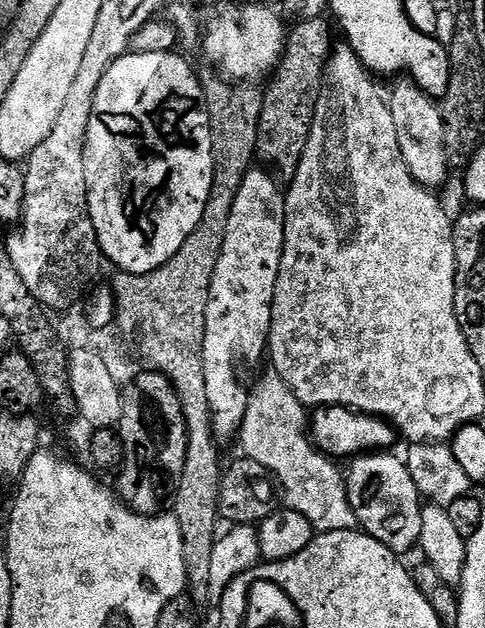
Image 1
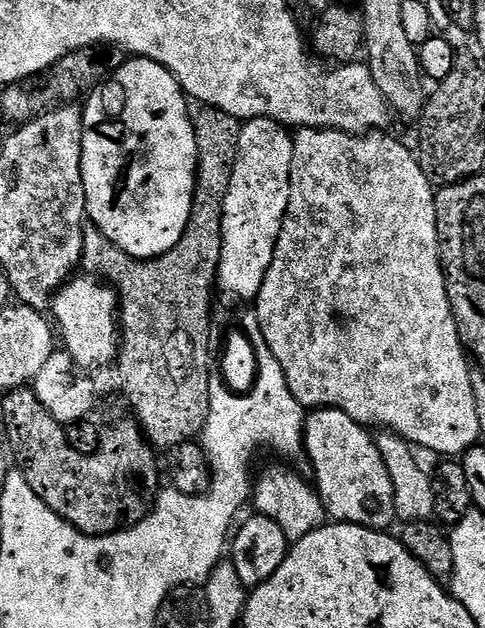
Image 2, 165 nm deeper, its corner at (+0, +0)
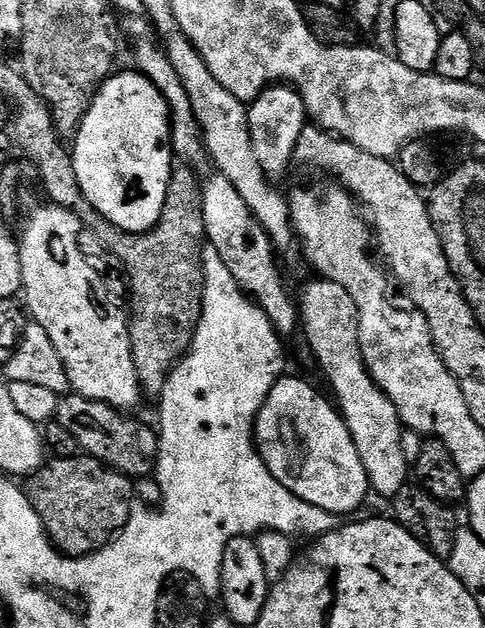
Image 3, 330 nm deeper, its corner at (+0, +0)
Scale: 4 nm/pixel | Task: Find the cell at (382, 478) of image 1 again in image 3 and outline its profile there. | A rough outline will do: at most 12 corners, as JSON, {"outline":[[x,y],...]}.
{"outline":[[281,376],[254,439],[286,490],[344,518],[370,496],[337,405]]}

